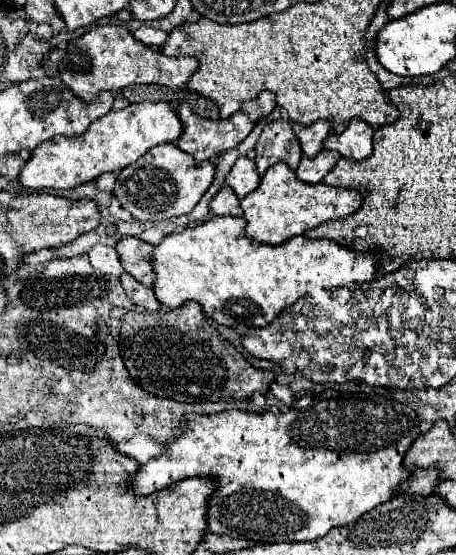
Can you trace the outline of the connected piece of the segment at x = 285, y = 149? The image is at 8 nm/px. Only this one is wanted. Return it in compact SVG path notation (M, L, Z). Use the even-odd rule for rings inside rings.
M283 118L269 122L255 146L255 154L259 174L265 174L267 168L271 168L277 162L287 162L293 170L297 170L303 152L293 132L293 122Z

